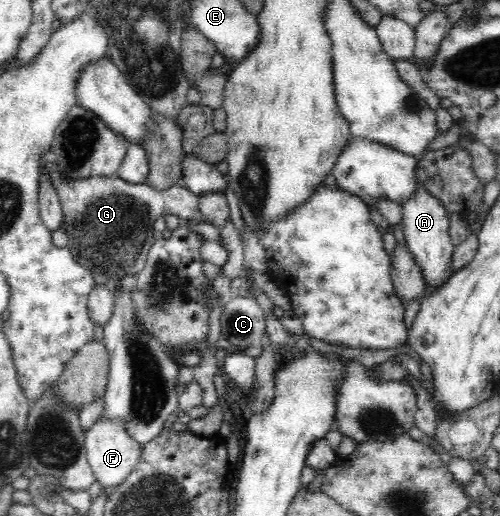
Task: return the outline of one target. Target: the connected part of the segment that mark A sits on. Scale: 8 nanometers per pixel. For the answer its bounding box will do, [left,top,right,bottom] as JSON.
[401,184,455,294]

